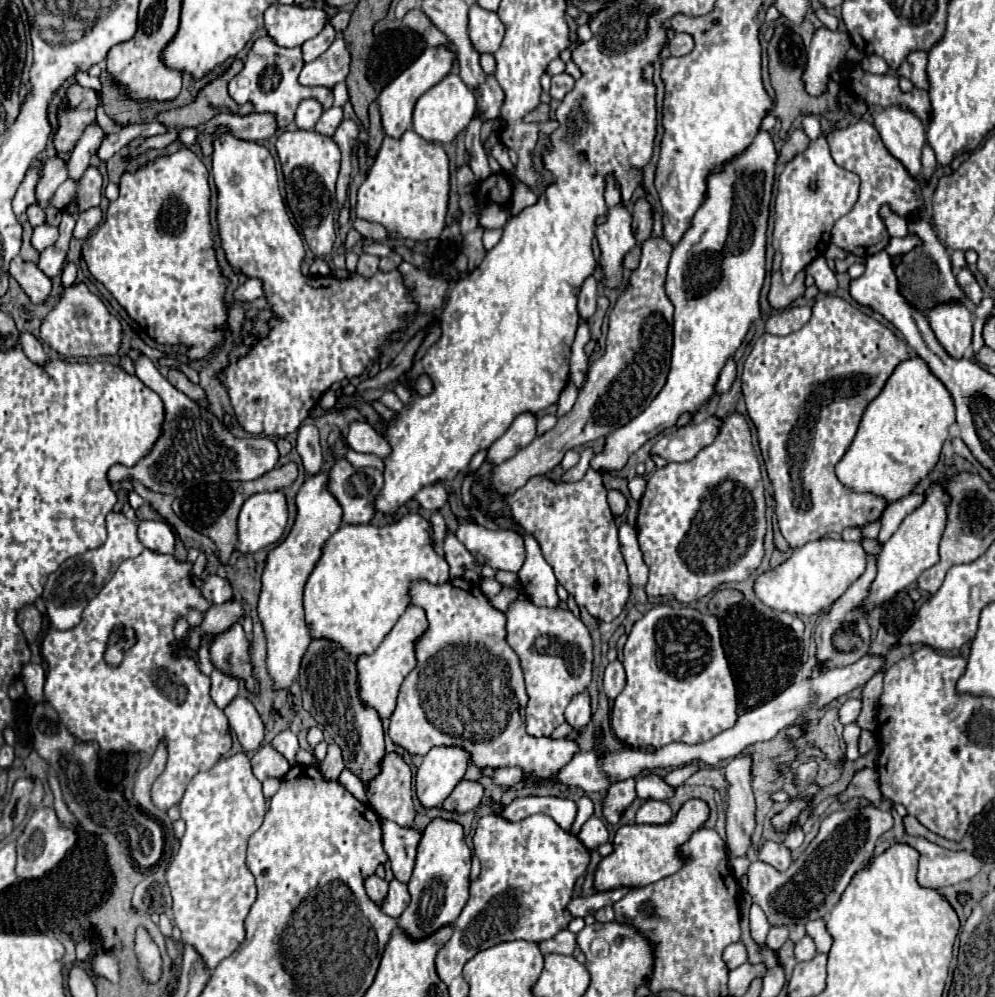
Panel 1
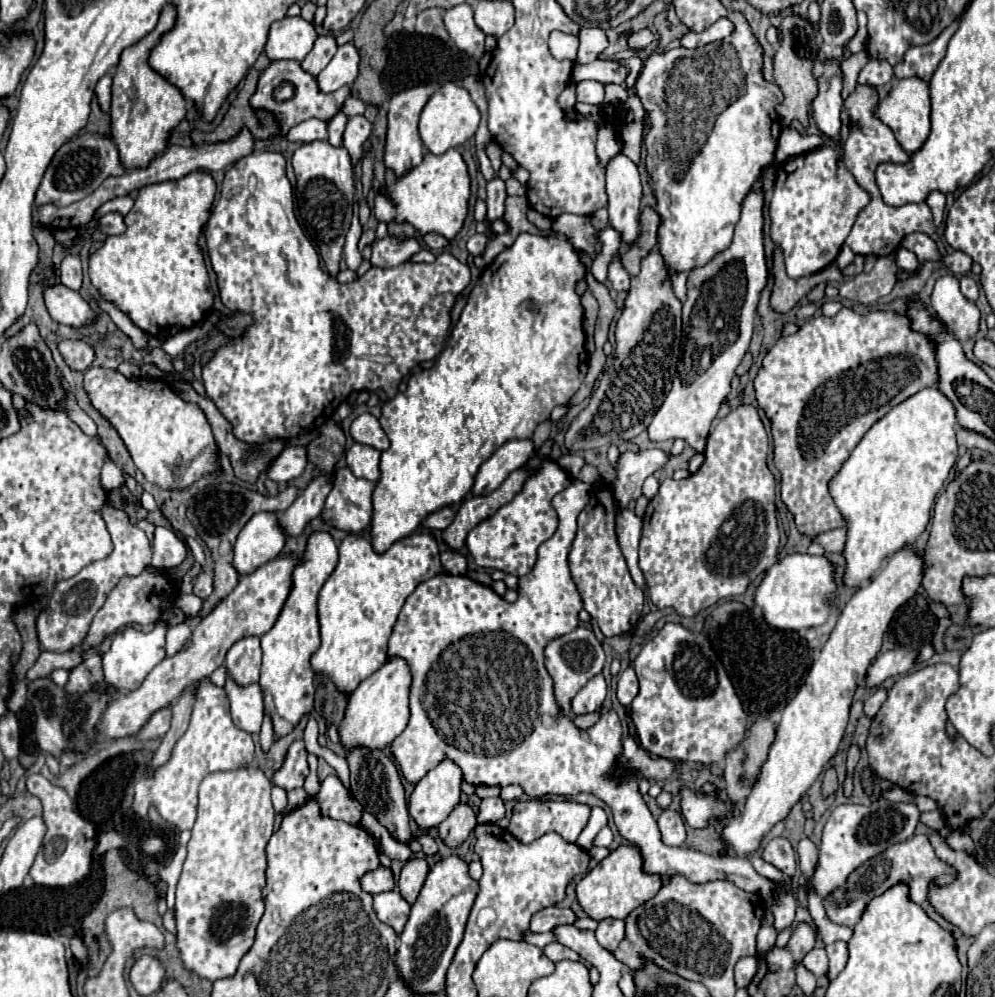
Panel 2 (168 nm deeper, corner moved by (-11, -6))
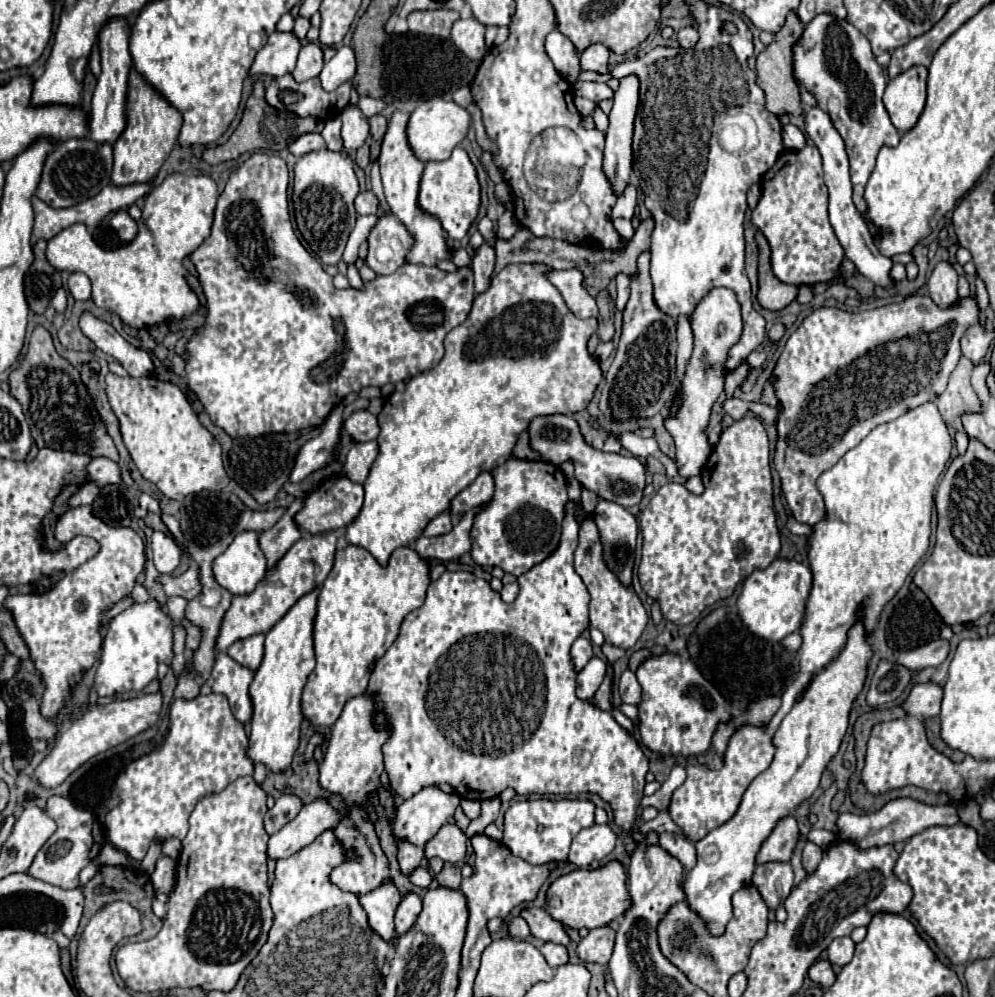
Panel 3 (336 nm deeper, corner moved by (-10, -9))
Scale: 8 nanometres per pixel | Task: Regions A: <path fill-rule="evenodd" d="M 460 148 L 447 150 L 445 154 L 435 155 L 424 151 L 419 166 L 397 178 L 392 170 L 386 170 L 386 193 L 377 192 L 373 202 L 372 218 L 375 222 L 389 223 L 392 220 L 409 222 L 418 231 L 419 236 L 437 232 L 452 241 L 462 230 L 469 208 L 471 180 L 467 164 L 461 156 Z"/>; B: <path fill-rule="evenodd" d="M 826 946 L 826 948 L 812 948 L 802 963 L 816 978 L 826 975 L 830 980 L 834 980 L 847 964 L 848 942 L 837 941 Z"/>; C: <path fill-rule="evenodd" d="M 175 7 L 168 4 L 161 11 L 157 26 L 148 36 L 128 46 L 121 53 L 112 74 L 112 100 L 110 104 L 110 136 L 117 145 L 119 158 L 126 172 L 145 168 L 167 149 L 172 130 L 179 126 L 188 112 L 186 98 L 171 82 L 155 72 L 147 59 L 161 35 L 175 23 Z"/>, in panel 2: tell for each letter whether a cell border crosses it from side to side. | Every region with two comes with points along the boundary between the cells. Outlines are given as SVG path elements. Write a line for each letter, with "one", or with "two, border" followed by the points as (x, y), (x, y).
A: one
B: two, border (824, 948), (827, 956), (826, 975)
C: one

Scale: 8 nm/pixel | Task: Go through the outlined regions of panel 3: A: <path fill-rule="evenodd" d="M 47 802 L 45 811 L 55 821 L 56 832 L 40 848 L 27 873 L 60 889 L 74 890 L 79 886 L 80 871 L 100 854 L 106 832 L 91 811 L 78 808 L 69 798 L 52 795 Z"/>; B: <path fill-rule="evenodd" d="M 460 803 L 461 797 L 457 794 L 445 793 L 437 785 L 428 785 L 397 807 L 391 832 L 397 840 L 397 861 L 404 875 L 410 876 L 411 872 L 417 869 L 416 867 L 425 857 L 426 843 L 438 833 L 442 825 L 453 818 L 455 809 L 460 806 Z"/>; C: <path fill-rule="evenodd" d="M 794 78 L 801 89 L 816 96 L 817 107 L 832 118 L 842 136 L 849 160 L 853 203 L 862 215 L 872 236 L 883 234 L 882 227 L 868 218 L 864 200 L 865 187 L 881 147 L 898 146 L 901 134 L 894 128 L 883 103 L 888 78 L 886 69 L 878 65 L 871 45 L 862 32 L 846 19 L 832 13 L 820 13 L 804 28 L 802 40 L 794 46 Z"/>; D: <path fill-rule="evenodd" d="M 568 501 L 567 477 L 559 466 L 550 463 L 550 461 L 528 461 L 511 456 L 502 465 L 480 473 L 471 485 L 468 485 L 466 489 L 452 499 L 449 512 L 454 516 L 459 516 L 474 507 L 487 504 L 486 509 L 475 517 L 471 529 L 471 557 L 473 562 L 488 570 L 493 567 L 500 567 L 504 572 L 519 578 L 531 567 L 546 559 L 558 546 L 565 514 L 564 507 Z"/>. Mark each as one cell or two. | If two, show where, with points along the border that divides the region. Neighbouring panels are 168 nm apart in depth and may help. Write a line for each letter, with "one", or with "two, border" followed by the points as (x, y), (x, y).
A: one
B: two, border (397, 840), (400, 837), (404, 837), (419, 846), (424, 846)
C: one
D: two, border (491, 470), (494, 487), (488, 504)

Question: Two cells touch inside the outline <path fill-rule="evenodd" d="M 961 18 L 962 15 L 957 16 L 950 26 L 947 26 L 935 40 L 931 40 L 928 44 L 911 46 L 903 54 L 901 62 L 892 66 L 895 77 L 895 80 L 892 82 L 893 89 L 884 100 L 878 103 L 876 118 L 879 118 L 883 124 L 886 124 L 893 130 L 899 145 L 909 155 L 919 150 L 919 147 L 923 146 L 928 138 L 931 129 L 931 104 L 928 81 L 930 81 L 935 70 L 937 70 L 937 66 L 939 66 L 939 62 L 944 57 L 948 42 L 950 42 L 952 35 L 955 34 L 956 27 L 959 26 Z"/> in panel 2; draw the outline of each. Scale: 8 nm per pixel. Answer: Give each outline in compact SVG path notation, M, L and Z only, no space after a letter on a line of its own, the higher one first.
M962 15L957 16L954 22L947 26L935 40L931 40L928 44L922 46L911 46L905 54L901 62L893 67L895 79L912 78L915 76L925 81L930 81L932 75L937 70L939 62L944 57L948 42L959 26Z
M912 76L912 78L895 79L892 82L893 89L884 100L878 103L876 118L893 130L899 145L905 152L914 154L927 140L930 129L930 93L928 81Z

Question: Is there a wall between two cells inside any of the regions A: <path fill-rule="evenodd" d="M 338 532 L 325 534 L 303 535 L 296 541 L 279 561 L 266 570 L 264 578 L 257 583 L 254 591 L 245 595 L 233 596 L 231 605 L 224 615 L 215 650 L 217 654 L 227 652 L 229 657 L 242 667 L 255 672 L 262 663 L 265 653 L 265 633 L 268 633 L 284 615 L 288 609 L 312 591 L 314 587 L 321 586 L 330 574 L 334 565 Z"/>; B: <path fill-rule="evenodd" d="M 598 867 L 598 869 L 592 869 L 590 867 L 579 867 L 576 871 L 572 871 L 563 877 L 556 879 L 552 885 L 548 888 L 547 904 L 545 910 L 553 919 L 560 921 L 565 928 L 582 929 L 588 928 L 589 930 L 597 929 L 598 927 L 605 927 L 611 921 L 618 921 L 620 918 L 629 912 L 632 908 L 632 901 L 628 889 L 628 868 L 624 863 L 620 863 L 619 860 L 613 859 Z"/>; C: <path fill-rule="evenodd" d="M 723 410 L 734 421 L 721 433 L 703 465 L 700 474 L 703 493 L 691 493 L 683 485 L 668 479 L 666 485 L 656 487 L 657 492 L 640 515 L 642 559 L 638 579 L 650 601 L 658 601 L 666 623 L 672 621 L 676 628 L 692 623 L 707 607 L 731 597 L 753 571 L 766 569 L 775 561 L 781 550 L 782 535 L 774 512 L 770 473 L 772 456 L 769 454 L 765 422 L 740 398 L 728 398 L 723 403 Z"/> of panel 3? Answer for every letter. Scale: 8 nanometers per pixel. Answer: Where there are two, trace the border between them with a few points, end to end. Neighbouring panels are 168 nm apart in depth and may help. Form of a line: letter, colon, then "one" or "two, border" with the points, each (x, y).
A: two, border (264, 634), (258, 633), (242, 637), (236, 640), (227, 651)
B: one
C: one

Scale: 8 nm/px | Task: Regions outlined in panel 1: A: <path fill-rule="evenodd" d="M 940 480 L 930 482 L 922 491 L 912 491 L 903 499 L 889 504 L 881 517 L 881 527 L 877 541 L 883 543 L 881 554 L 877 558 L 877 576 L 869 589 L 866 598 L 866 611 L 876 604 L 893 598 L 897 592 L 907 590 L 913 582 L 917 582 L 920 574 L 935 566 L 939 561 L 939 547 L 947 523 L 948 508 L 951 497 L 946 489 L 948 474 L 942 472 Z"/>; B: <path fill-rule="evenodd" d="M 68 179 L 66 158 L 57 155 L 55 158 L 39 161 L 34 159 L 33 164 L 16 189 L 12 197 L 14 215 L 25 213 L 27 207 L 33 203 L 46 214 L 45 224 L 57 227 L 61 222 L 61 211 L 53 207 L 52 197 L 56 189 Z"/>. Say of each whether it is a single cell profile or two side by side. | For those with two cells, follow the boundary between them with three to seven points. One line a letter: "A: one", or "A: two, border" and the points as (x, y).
A: two, border (922, 491), (922, 502), (899, 523), (897, 528), (883, 543)
B: two, border (41, 161), (38, 166), (38, 178), (35, 181), (34, 187), (34, 196), (37, 202)

